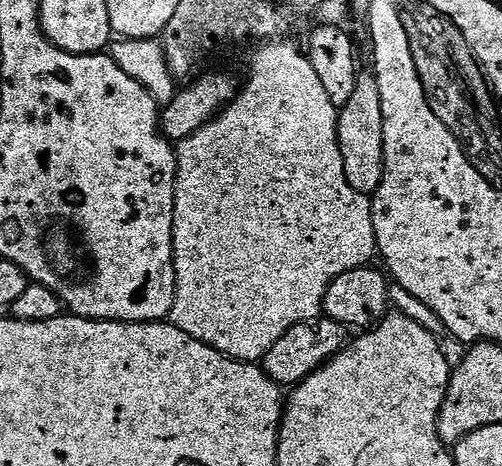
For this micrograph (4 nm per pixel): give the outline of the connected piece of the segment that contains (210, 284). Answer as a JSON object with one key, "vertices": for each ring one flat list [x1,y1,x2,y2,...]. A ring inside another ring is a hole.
{"vertices":[[275,40,266,47,267,54,259,54,255,58,255,63,251,66,251,75,247,78,247,83,242,83,241,89,236,93,235,99,227,106,223,107,211,121,205,123,200,130,193,132,188,138,182,139,178,143,175,151,175,215,173,216,173,261,175,263,175,303,169,315,171,325,181,328,181,332,185,332,189,336,193,336,193,340,201,340,205,344,209,344,217,352,226,354,228,358,236,358,238,362,254,362,262,363,265,352,269,352,269,348,273,348,273,344,277,344,277,340,281,340,281,336,285,336,285,332,289,332,289,328,293,328,302,322,314,323,316,319,323,314,323,301,325,300,325,292,329,288,329,284,333,284,333,280,337,280,337,276,341,276,350,270,356,270,362,266,368,265,376,257,375,233,373,232,373,216,371,215,371,198,361,192,353,192,353,188,349,188,349,180,345,180,345,160,341,160,341,144,337,136,337,128,339,127,339,111,340,107,333,104,333,100,329,100,325,87,321,85,321,79,317,76,313,64,307,59,306,53,302,49,299,50,291,42,283,42,287,40]]}

